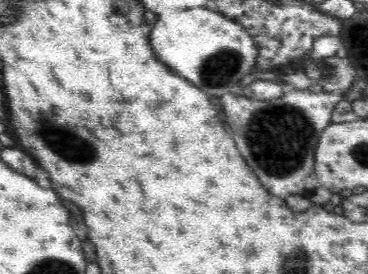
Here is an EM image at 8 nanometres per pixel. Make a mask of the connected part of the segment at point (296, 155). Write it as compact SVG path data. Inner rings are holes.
M227 89L223 97L219 97L237 149L263 187L277 197L293 194L308 196L320 186L314 170L315 148L321 132L332 123L331 113L335 105L344 98L343 94L338 93L295 89L286 89L281 97L271 101L249 99L227 93Z

